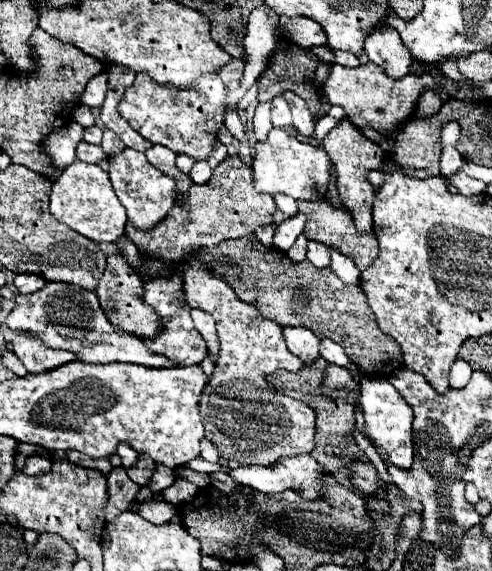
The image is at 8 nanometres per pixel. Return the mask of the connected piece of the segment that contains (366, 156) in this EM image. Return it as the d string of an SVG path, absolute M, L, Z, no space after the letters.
M342 120L338 122L336 128L332 128L328 132L328 136L322 140L322 146L326 150L326 154L332 158L336 172L338 172L338 192L340 192L340 200L342 204L348 208L348 212L354 218L354 226L360 232L370 234L374 228L374 220L372 220L372 202L376 200L376 190L374 186L368 182L368 172L372 168L380 168L384 164L384 150L378 144L372 144L372 140L368 140L350 120Z

